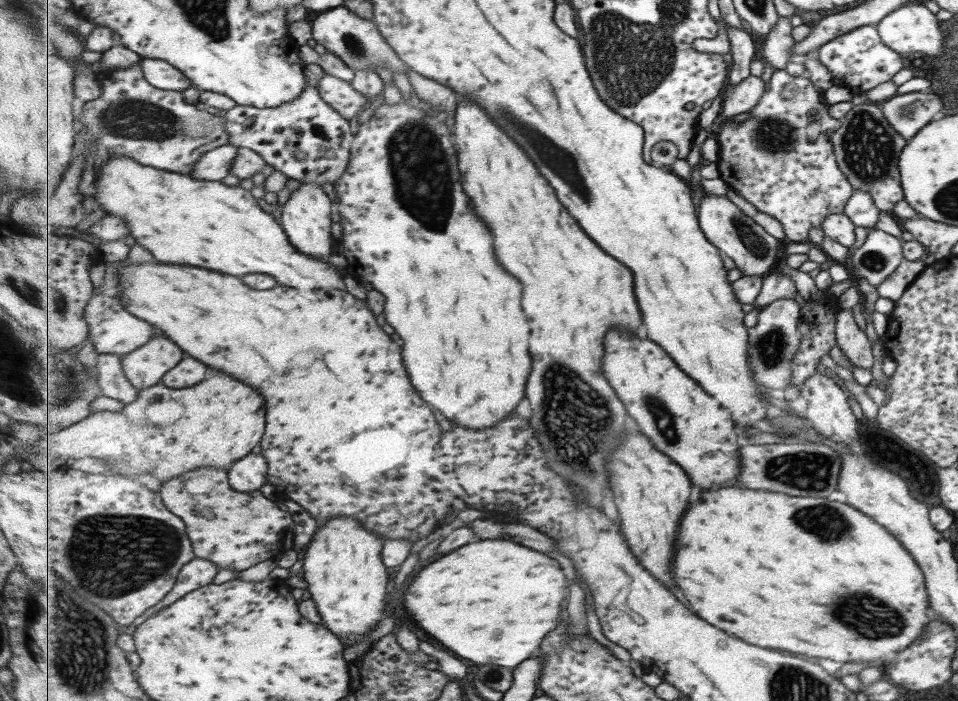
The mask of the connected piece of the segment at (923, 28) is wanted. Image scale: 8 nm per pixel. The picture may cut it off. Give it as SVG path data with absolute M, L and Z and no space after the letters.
M905 4L889 12L876 25L880 41L893 52L941 54L941 31L937 18L925 5Z

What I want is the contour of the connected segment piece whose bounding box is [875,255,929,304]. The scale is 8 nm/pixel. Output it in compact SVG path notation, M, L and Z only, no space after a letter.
M926 255L917 260L905 260L897 265L891 275L887 275L875 288L878 296L889 298L894 302L900 298L902 292L915 280L915 277L927 266L928 258Z

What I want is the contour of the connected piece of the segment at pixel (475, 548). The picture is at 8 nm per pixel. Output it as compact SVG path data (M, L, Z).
M509 538L479 540L469 546L471 548L463 546L461 550L443 556L443 560L427 566L417 576L417 580L411 582L405 596L405 608L421 630L459 656L473 660L477 666L497 664L515 670L523 660L539 654L545 636L549 636L559 626L561 614L565 610L563 600L567 574L555 558Z

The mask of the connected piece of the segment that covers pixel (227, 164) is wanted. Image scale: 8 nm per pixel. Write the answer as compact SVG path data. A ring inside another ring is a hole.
M226 144L202 156L191 175L199 180L222 181L232 174L240 148Z

